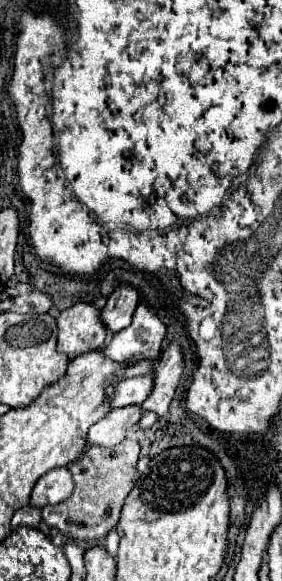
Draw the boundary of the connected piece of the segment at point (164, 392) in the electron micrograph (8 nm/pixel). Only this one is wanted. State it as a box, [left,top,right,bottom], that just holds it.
[141,340,185,416]

